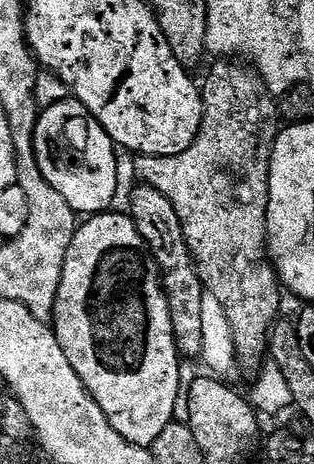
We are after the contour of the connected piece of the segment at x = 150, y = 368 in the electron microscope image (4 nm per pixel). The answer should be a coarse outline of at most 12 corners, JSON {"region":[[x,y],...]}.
{"region":[[128,213],[86,217],[55,333],[149,448],[183,394],[173,315]]}

